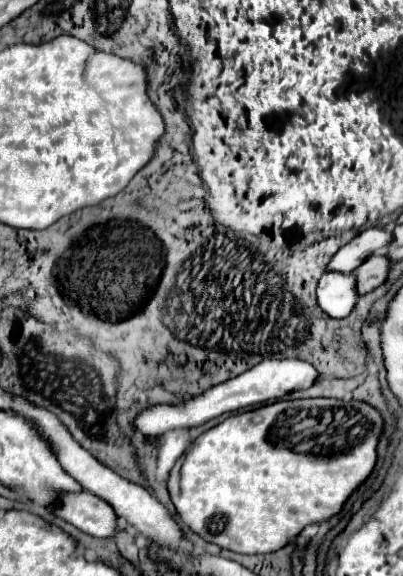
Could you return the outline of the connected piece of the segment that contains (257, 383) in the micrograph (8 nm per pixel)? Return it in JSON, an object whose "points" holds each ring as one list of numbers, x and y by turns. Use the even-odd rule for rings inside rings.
{"points":[[266,359,258,365,254,365,252,369,244,371,242,375,236,375,216,387,210,387,208,391,178,403,178,405,168,405,168,403,158,403,152,407,142,409,136,417,134,417,134,429,140,431,144,437,160,437,170,429,182,429,182,427,198,427,204,425,206,421,220,417,222,413,230,413,230,411,238,411,242,407,248,405,256,405,256,403,264,403,270,399,282,399,284,395,292,393,292,391,300,391,300,389,308,389,314,381,318,379,316,369,310,363,304,361,296,361,296,359]]}

